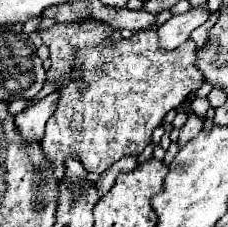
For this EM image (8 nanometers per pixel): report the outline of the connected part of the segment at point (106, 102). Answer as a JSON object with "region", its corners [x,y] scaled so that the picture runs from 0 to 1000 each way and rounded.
{"region":[[[408,84],[355,93],[355,101],[294,101],[294,110],[250,101],[250,110],[215,119],[215,128],[171,128],[162,145],[171,145],[171,163],[189,172],[189,198],[206,198],[206,207],[215,207],[215,233],[224,233],[224,242],[215,242],[224,295],[206,304],[206,366],[268,357],[268,374],[250,383],[259,454],[250,454],[241,498],[232,498],[232,507],[215,515],[215,533],[206,533],[206,577],[197,577],[197,604],[189,604],[189,621],[180,621],[180,656],[197,665],[197,692],[224,709],[232,753],[241,753],[241,780],[250,780],[250,744],[285,744],[285,709],[311,700],[320,683],[346,692],[346,709],[364,718],[373,753],[443,771],[461,744],[478,744],[478,736],[487,736],[496,718],[513,718],[531,692],[627,674],[627,656],[662,630],[662,586],[671,586],[671,568],[680,568],[689,551],[706,551],[715,515],[724,515],[750,480],[794,471],[794,463],[820,445],[820,427],[829,427],[838,410],[855,410],[855,401],[890,374],[890,330],[855,304],[855,181],[846,181],[846,172],[811,181],[811,198],[794,198],[794,216],[732,225],[732,216],[706,216],[706,198],[697,198],[697,181],[689,181],[689,137],[680,137],[680,128],[636,128],[636,137],[583,145],[575,172],[539,172],[539,181],[522,181],[522,189],[496,189],[496,181],[478,181],[496,128],[487,128],[478,110],[461,110],[461,101],[443,101],[443,93],[408,93]]]}

